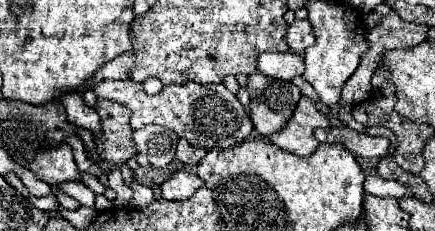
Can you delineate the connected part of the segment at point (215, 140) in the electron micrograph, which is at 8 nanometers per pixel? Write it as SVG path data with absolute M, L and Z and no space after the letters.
M104 80L94 86L94 92L98 100L124 104L132 112L130 126L134 130L144 128L148 124L158 124L174 130L180 138L186 138L192 146L200 146L206 150L212 148L226 150L236 144L242 144L254 130L252 120L246 114L244 106L224 84L188 82L184 86L164 86L160 94L150 96L144 92L141 83L133 80Z

